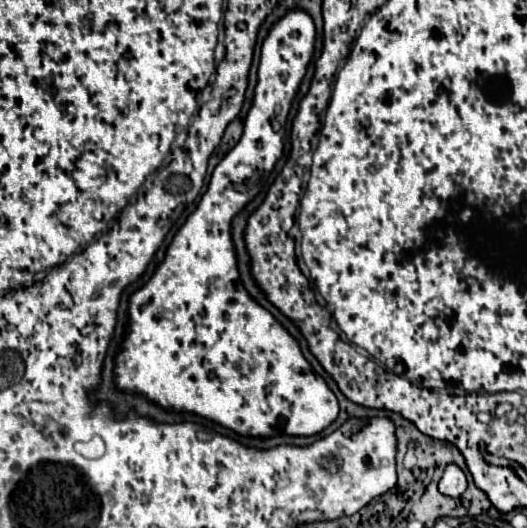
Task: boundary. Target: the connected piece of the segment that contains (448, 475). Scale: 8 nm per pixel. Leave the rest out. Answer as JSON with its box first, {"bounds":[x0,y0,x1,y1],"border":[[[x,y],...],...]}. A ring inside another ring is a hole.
{"bounds":[438,464,466,498],"border":[[[454,464],[446,466],[444,476],[442,476],[442,480],[438,482],[438,490],[440,490],[440,494],[444,494],[444,496],[458,498],[458,496],[466,490],[466,476],[464,476],[464,472],[462,472],[458,466],[454,466]]]}

